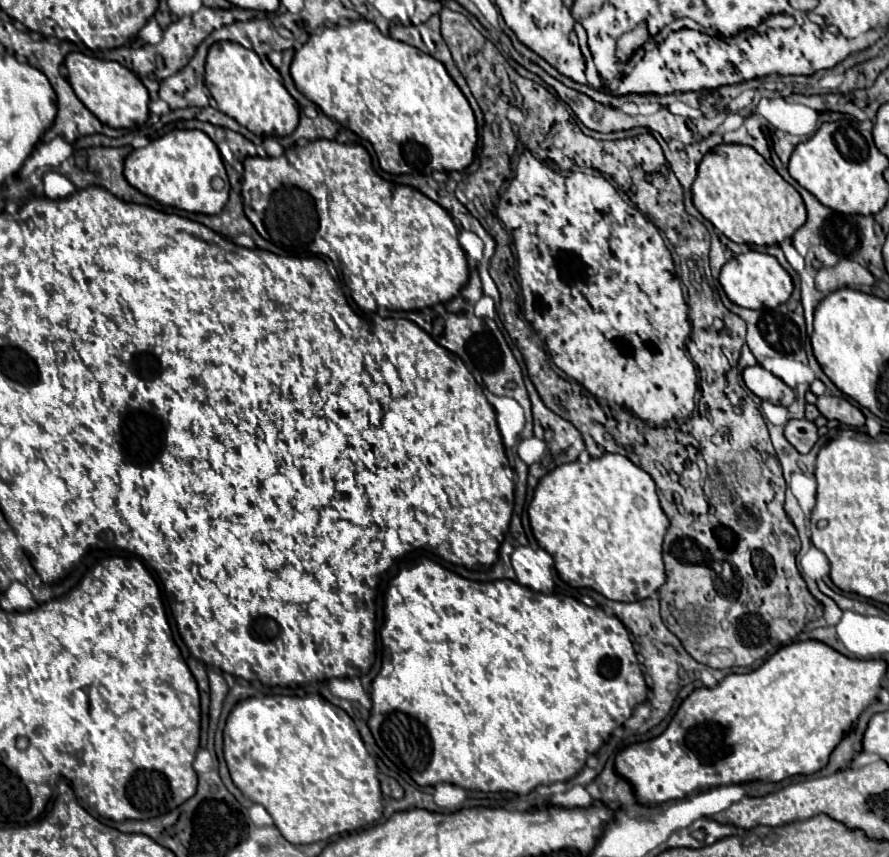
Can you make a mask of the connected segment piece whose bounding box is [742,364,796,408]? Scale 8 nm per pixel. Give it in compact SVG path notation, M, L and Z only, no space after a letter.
M760 364L750 366L744 370L744 382L746 386L760 398L778 406L790 406L796 400L796 394L792 388L786 388L786 384L782 384L782 380L778 380L776 376L770 376L770 372L766 372Z

